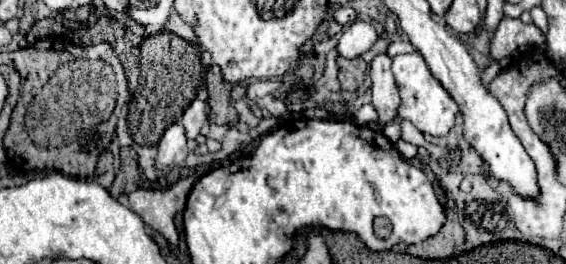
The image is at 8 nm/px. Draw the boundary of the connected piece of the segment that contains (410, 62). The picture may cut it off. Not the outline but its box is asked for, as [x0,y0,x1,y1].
[383,53,459,143]

